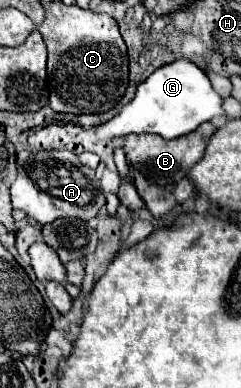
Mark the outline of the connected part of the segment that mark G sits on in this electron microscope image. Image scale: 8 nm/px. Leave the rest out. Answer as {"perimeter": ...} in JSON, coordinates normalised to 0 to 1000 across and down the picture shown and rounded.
{"perimeter":[[[739,152],[656,173],[564,229],[564,250],[506,276],[506,286],[415,327],[415,348],[515,353],[539,343],[656,343],[689,358],[797,343],[846,312],[929,296],[921,250],[880,229],[855,188],[780,152]]]}

